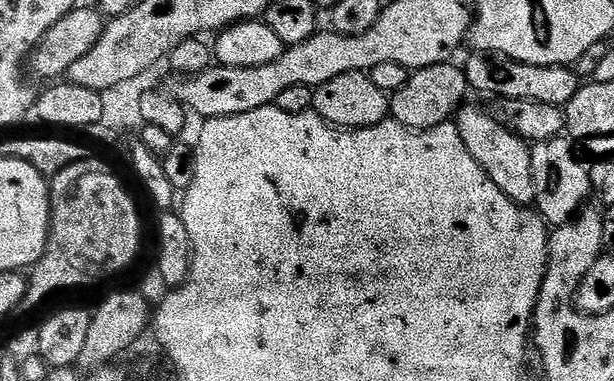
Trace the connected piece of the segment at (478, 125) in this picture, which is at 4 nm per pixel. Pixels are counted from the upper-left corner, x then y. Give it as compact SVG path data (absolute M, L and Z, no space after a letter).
M467 103L458 109L456 123L460 138L464 138L464 146L480 162L480 166L508 194L512 202L523 206L533 205L536 201L536 182L532 178L531 145L521 136L510 131L497 115L489 116L482 108Z

